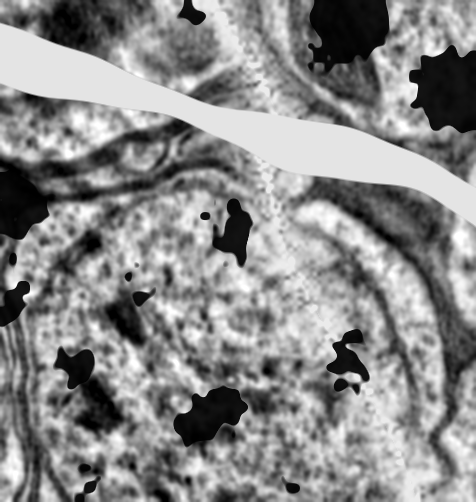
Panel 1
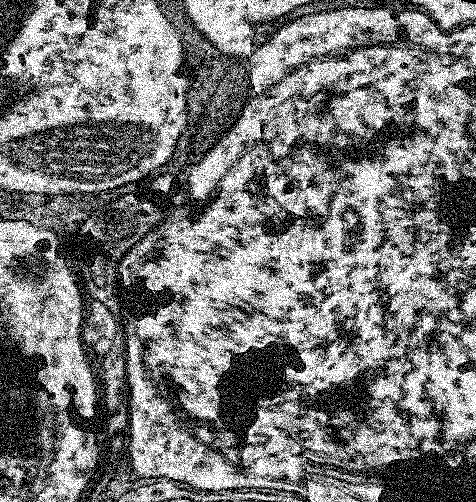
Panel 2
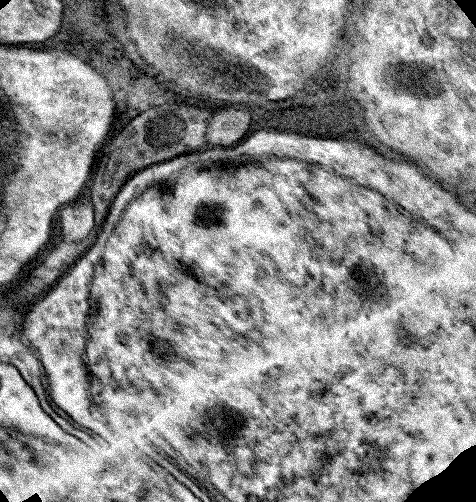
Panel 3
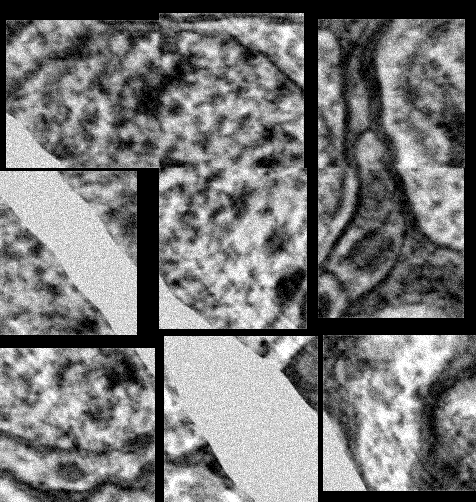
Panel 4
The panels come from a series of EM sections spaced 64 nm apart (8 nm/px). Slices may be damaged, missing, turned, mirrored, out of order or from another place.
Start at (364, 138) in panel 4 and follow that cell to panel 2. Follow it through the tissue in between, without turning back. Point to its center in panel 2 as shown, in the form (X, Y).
(101, 328)

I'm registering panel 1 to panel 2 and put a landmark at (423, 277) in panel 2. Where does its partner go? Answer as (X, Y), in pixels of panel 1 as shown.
(223, 483)

